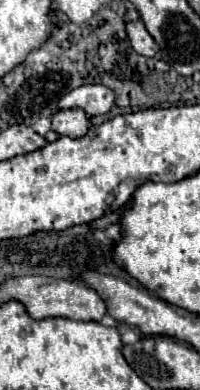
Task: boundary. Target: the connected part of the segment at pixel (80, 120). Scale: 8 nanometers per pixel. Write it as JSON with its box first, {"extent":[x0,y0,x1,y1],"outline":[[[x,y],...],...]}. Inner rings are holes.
{"extent":[52,108,90,138],"outline":[[[76,108],[76,110],[60,110],[52,116],[52,130],[58,132],[60,136],[68,136],[68,138],[82,138],[86,136],[90,128],[88,116]]]}

